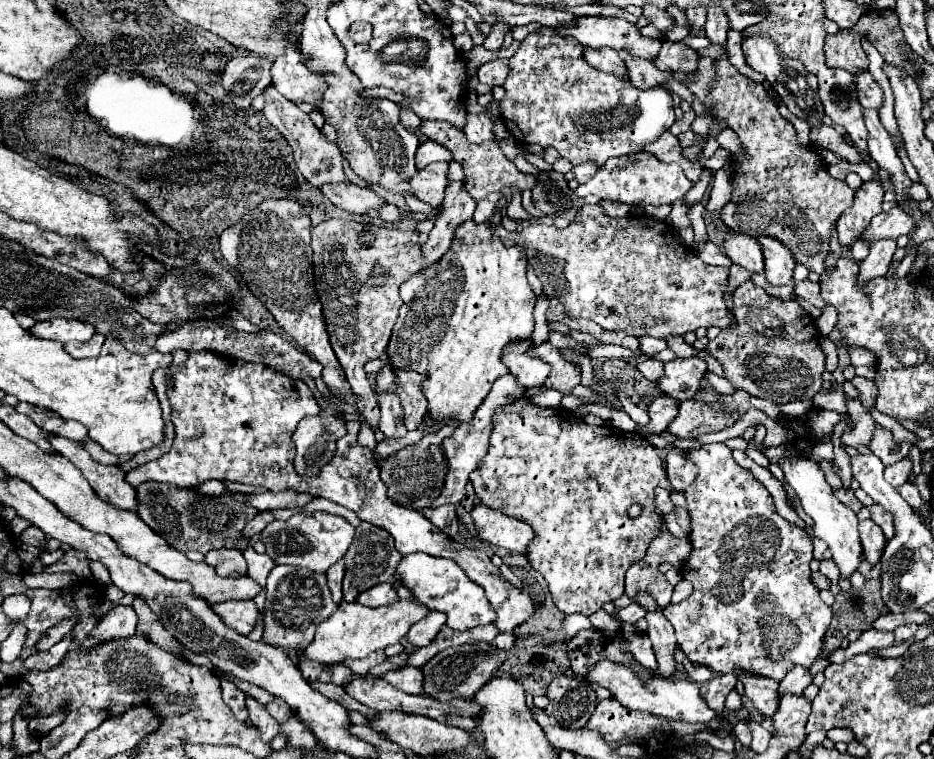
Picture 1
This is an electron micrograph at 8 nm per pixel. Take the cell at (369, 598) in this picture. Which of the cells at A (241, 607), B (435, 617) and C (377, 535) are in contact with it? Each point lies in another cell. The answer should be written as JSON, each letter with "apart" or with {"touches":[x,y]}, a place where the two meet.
{"A":"apart","B":"apart","C":{"touches":[371,587]}}

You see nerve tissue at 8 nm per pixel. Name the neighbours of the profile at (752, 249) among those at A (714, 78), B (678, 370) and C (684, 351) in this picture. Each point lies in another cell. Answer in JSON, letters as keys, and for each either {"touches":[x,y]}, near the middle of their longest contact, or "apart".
{"A":{"touches":[745,234]},"B":"apart","C":"apart"}

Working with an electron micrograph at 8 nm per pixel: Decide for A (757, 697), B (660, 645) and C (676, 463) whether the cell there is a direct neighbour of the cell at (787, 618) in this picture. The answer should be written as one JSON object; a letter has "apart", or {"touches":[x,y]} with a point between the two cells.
{"A":{"touches":[757,674]},"B":{"touches":[672,627]},"C":{"touches":[694,465]}}

